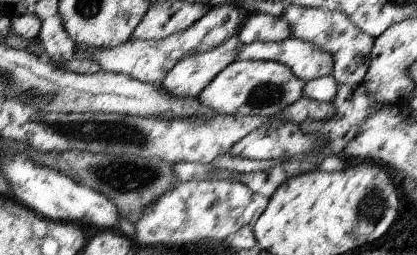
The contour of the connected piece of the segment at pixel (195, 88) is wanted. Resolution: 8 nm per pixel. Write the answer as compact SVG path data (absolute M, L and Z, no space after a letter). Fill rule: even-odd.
M238 35L230 36L215 49L185 57L166 72L161 88L173 97L198 97L225 67L237 61L241 45Z

